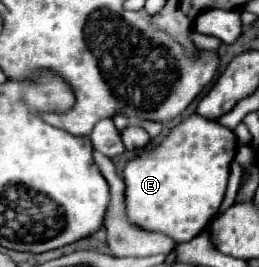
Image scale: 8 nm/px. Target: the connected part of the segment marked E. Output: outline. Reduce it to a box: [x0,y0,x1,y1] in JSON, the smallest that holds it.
[125,113,237,243]

